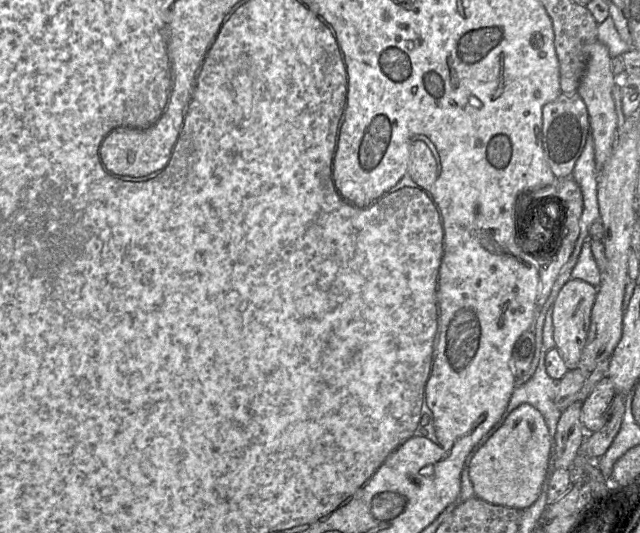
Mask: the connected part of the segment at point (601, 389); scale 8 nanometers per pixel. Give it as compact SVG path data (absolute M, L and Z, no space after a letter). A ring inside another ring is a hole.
M609 377L601 379L593 388L581 407L581 422L587 433L601 429L605 421L605 413L616 394Z

